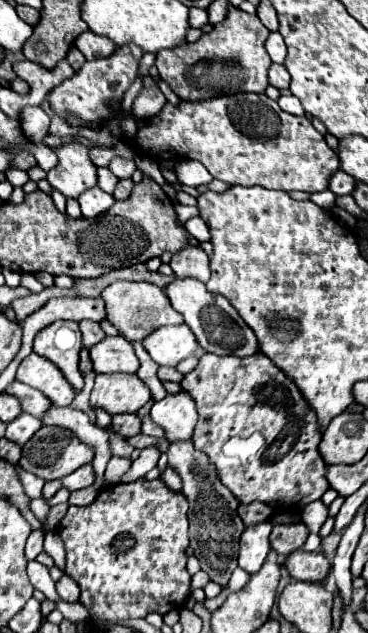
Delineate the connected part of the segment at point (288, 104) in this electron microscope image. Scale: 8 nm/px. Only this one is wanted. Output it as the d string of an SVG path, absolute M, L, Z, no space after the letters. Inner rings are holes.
M282 95L282 97L278 99L278 105L282 107L282 111L292 113L292 115L304 115L304 113L306 113L306 111L302 109L300 101L298 101L294 95Z

